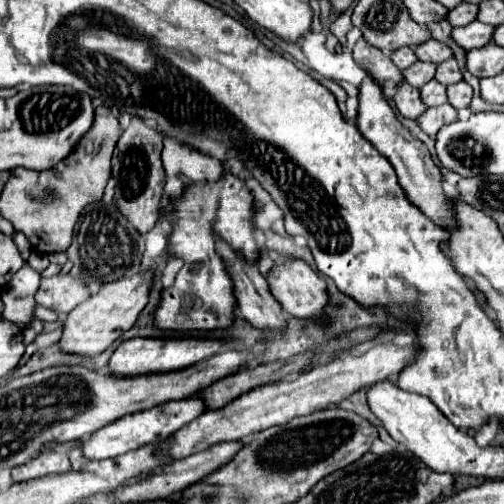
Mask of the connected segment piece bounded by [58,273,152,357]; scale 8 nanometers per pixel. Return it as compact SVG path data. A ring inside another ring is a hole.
M136 273L102 285L102 289L96 295L92 295L88 301L78 305L78 309L68 313L58 347L66 353L80 355L80 357L94 357L106 351L124 331L128 331L136 323L140 311L148 303L150 285L152 285L150 273L144 275Z

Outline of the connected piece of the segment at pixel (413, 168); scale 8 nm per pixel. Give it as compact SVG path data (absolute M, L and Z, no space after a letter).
M366 75L366 79L360 85L358 93L358 115L356 115L356 127L358 131L392 163L398 183L404 189L406 197L416 205L430 221L434 221L440 229L450 231L450 225L454 225L454 217L450 217L450 205L446 205L446 195L442 191L442 173L432 161L426 145L418 141L398 119L390 103L386 101L382 87Z

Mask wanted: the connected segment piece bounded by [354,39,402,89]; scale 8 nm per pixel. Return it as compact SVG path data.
M364 39L356 43L354 59L362 69L368 69L368 73L386 89L396 89L402 83L402 71L392 63L392 59L380 49L366 45Z

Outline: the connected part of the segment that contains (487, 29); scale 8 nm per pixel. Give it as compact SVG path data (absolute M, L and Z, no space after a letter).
M474 21L472 25L456 27L452 31L452 37L458 45L462 45L466 51L470 51L474 47L484 47L486 43L490 43L494 29L496 27L492 27L492 25L482 25L480 21Z

